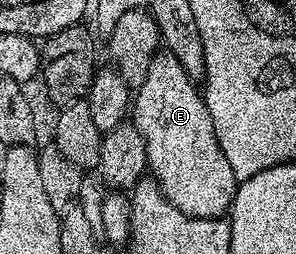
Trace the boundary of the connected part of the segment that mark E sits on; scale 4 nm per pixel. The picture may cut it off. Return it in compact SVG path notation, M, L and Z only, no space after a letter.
M167 48L156 53L150 64L150 72L146 72L146 80L135 91L134 101L130 106L130 118L138 132L142 132L142 140L146 140L146 156L151 177L155 178L170 204L195 218L223 218L231 211L238 185L234 168L230 168L230 163L220 147L203 93L188 75L186 68L182 68L180 61Z

